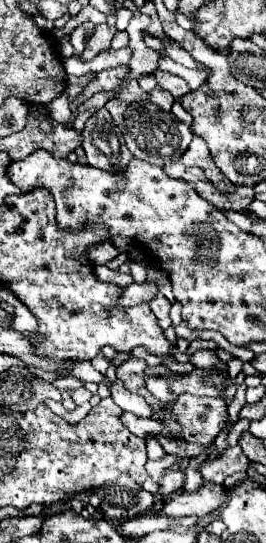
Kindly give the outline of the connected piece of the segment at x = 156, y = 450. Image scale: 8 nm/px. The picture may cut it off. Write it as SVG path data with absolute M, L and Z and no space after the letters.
M147 438L147 454L149 454L149 460L159 460L165 456L165 450L157 438Z

